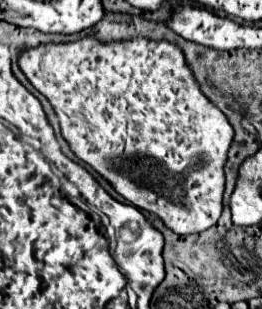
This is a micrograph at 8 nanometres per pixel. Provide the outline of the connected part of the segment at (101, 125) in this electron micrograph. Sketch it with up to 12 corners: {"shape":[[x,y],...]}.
{"shape":[[169,41],[21,51],[71,151],[177,235],[235,131]]}

